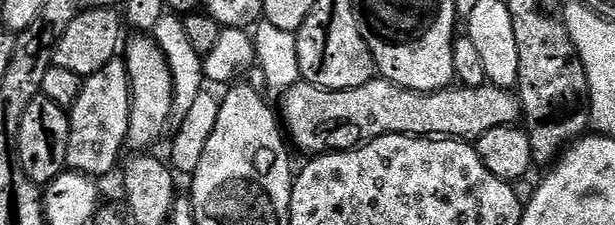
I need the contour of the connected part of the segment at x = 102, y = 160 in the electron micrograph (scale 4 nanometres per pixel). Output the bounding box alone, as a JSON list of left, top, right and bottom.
[66,58,131,181]

